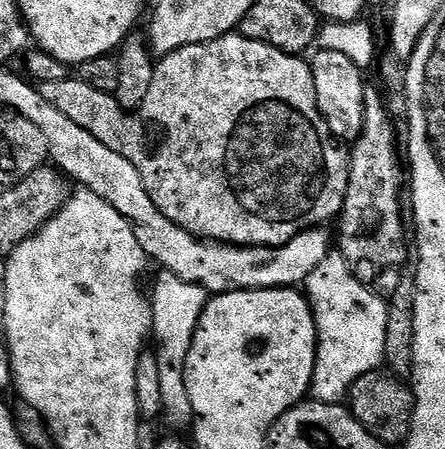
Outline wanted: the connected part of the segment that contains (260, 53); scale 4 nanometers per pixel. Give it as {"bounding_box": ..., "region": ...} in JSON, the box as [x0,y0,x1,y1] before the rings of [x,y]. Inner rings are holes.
{"bounding_box":[28,32,350,247],"region":[[[229,32],[210,43],[187,45],[183,49],[175,49],[154,66],[153,84],[143,104],[143,115],[146,115],[151,122],[157,123],[153,127],[152,145],[145,145],[144,125],[137,119],[138,116],[121,106],[116,94],[99,93],[91,89],[91,85],[87,85],[82,79],[76,77],[65,79],[71,75],[70,68],[45,51],[33,49],[30,53],[28,78],[40,84],[41,96],[51,105],[55,105],[59,113],[71,117],[75,125],[87,129],[91,137],[103,141],[107,149],[112,149],[119,156],[126,157],[127,161],[136,167],[139,175],[143,177],[143,185],[151,201],[155,201],[157,208],[168,219],[175,221],[177,225],[187,229],[193,235],[198,235],[200,239],[211,239],[214,243],[232,243],[235,247],[278,247],[294,239],[300,231],[328,224],[328,219],[336,220],[340,216],[341,208],[345,206],[345,194],[349,191],[350,152],[348,150],[339,152],[337,163],[333,163],[332,157],[328,155],[330,120],[321,114],[321,106],[317,104],[317,85],[313,79],[313,68],[303,60],[301,55],[288,55],[286,51],[281,51],[270,43],[248,38],[238,32]]]}

